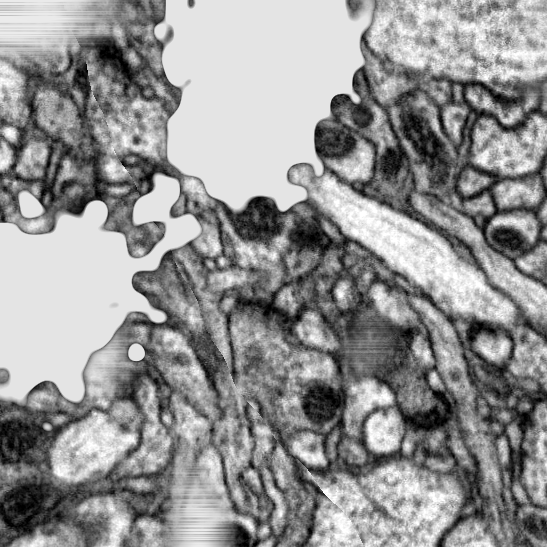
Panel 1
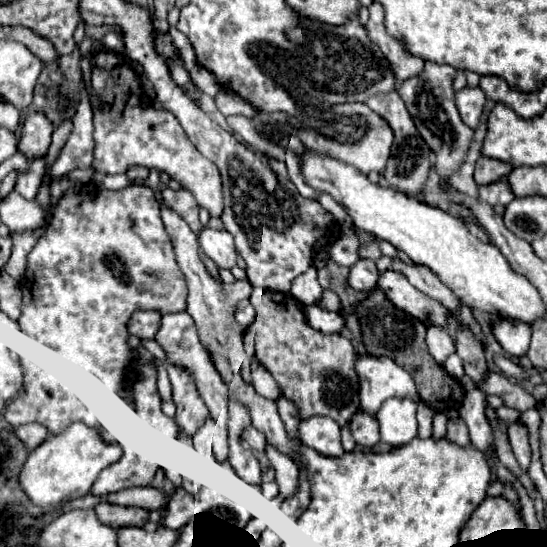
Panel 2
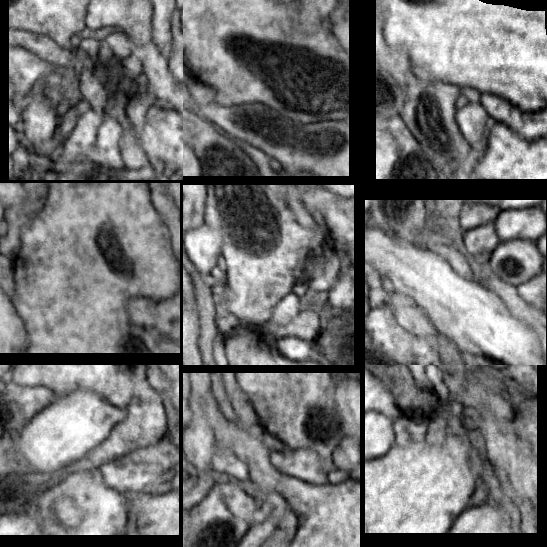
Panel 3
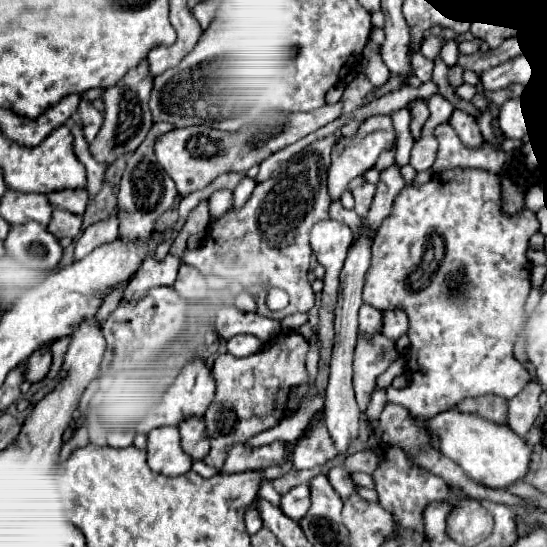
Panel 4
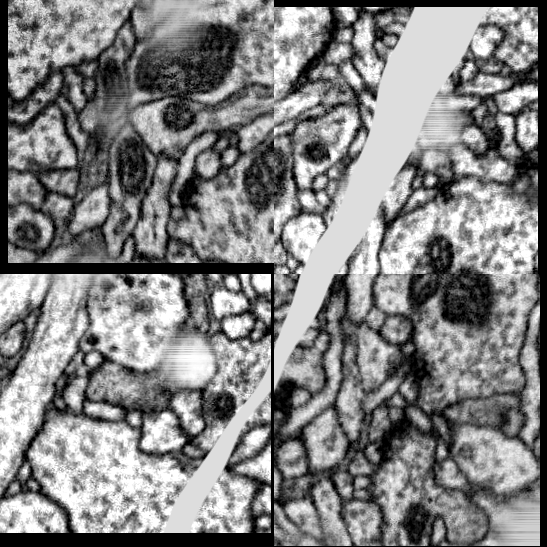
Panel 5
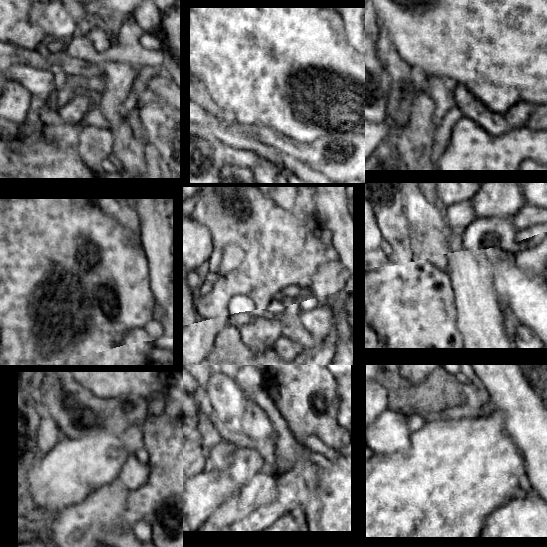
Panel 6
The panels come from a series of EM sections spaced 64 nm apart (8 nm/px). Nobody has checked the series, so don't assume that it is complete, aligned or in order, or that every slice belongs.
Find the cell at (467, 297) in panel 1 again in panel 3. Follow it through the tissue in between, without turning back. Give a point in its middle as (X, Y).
(475, 319)

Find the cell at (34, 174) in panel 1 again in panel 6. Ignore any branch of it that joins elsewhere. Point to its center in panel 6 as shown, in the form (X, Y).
(15, 103)

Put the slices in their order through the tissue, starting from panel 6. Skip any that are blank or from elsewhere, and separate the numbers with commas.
6, 5, 4, 3, 2, 1

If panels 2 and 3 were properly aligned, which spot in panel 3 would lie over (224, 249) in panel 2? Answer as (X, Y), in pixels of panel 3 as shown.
(205, 250)

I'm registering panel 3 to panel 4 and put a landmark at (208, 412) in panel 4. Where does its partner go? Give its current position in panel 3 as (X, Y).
(333, 419)

